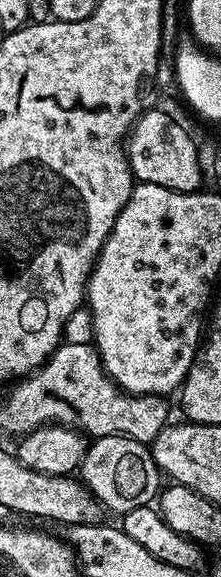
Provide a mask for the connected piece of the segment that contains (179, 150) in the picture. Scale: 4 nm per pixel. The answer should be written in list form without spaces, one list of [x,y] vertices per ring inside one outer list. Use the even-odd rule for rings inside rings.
[[[160,108],[146,110],[127,135],[127,159],[136,183],[161,184],[170,190],[198,190],[204,184],[203,170],[199,167],[199,150],[191,134],[175,118]]]

